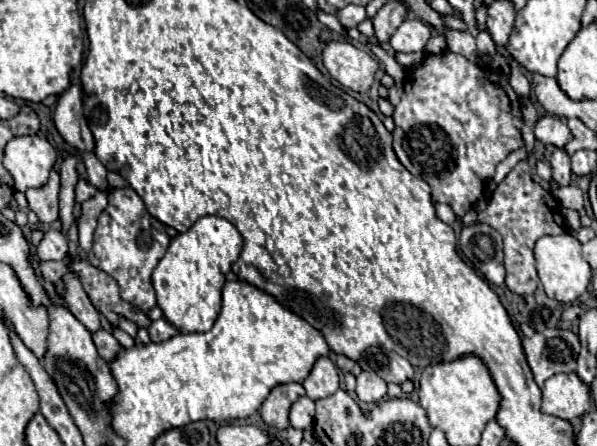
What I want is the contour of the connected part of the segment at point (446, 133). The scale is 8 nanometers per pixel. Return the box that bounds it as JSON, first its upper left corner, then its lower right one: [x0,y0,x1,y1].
[392,50,524,216]

